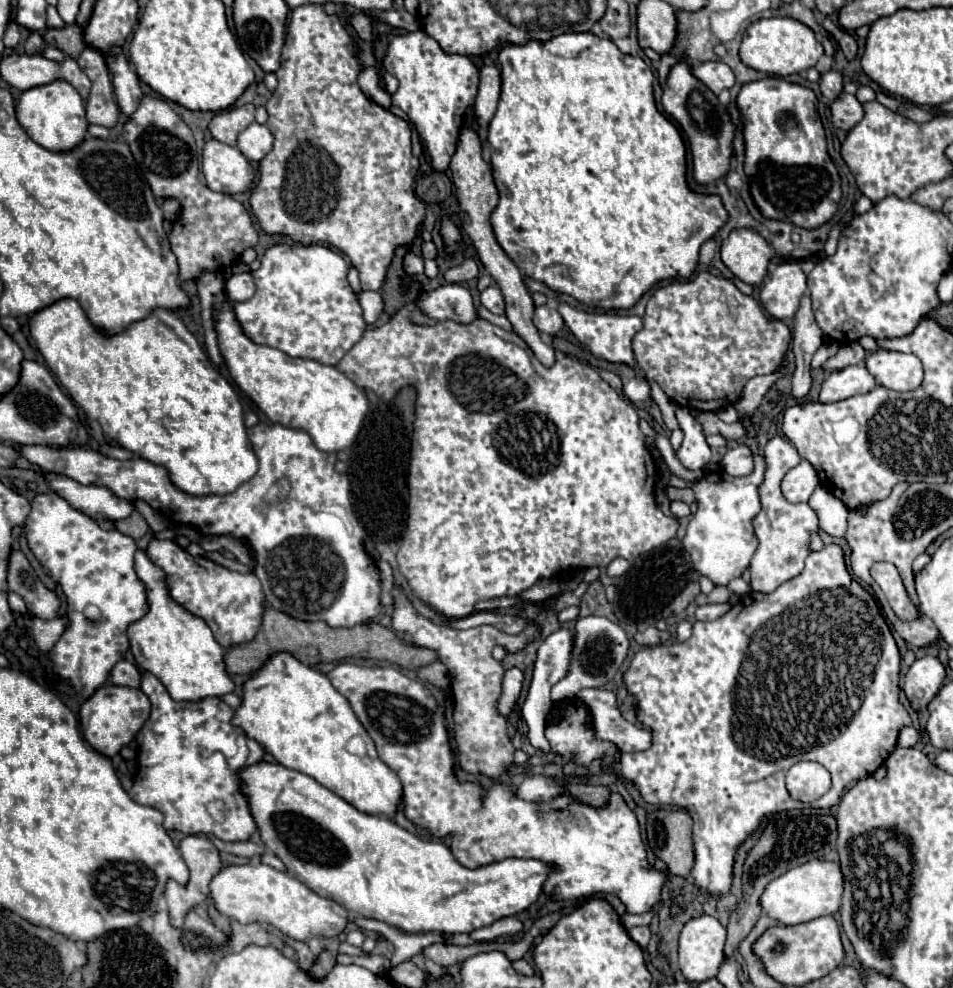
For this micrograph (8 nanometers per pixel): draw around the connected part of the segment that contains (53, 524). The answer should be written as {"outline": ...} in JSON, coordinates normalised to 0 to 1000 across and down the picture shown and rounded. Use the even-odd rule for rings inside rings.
{"outline":[[[58,498],[39,500],[35,504],[33,518],[26,526],[26,538],[28,538],[30,557],[41,567],[47,581],[54,583],[64,593],[68,607],[70,607],[70,626],[72,626],[70,638],[64,642],[62,650],[51,660],[51,666],[56,670],[56,680],[66,690],[75,692],[87,706],[93,706],[104,694],[108,694],[114,688],[119,674],[135,658],[135,646],[133,646],[135,632],[148,628],[156,619],[152,591],[144,585],[142,575],[140,575],[140,561],[144,557],[144,551],[140,545],[127,540],[125,536],[108,536],[100,526],[95,526],[87,518],[75,514]],[[91,611],[104,613],[106,623],[108,623],[106,630],[93,630],[87,623],[87,615]]]}

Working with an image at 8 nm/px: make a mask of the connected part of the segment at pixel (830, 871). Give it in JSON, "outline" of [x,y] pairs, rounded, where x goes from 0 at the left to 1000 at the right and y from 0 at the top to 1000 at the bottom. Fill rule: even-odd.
{"outline":[[[851,870],[813,889],[799,905],[796,915],[807,929],[815,931],[822,937],[834,937],[859,927],[876,925],[882,917],[882,903],[885,903],[885,887],[880,874],[868,870]]]}

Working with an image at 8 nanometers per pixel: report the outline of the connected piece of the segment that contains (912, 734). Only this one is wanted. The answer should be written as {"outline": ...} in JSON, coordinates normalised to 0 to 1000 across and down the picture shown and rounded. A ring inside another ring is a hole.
{"outline":[[[948,737],[945,743],[943,743],[943,755],[948,757],[958,757],[964,749],[964,743],[960,737]]]}

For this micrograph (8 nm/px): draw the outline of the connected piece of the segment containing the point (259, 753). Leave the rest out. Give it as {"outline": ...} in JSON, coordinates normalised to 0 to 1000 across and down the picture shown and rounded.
{"outline":[[[259,747],[259,755],[261,755],[261,759],[263,759],[261,769],[259,769],[259,775],[274,771],[274,769],[276,769],[276,763],[278,763],[278,759],[274,757],[274,753],[268,751],[268,749],[263,749],[263,747]]]}

